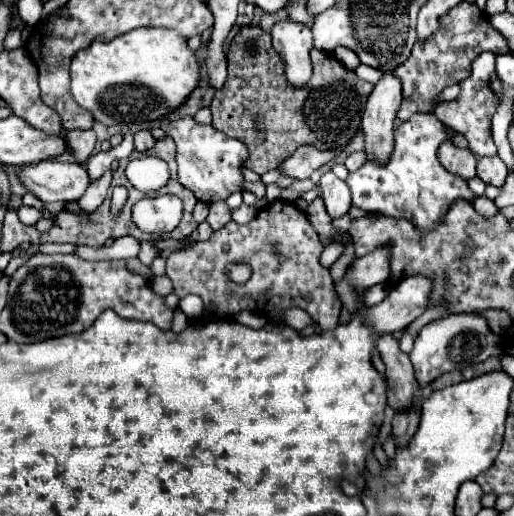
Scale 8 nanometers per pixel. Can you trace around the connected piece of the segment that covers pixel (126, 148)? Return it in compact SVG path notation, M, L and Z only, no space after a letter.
M125 133L123 141L121 141L117 147L111 149L111 155L113 155L113 159L123 159L123 157L131 155L133 149L135 149L135 147L133 147L133 133Z

